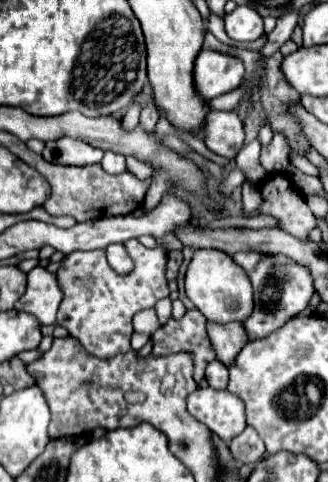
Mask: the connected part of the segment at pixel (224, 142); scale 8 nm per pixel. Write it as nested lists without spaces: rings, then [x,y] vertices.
[[[210,110],[200,126],[200,134],[206,148],[224,158],[234,158],[244,144],[244,126],[236,112]]]

